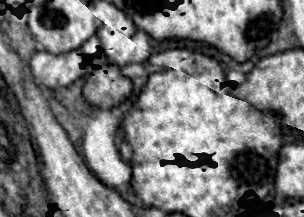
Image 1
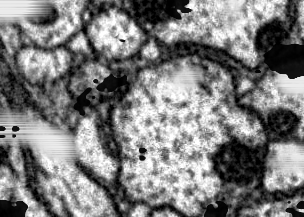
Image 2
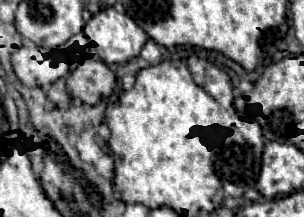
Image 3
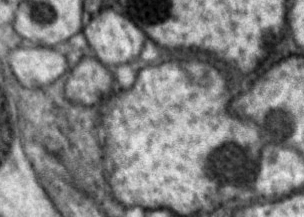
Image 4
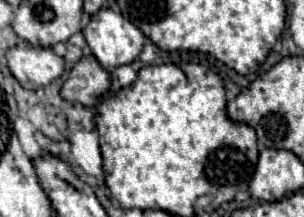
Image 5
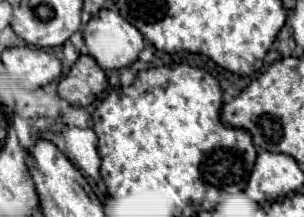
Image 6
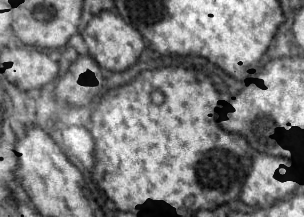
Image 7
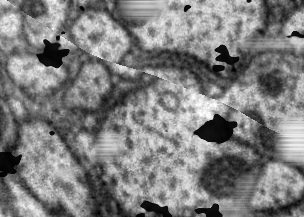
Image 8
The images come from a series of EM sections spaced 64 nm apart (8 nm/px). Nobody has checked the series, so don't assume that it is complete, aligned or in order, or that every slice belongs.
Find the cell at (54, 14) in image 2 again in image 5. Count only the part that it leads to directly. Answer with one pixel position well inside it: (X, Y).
(56, 9)

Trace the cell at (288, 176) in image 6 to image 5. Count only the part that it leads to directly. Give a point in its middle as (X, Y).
(279, 173)

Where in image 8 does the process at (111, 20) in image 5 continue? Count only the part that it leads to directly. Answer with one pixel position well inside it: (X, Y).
(103, 43)

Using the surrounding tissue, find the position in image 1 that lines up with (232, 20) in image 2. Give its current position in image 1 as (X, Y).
(220, 14)

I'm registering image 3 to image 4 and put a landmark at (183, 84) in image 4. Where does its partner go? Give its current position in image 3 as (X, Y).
(183, 84)

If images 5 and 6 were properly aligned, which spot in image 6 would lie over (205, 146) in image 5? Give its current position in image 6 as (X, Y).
(205, 146)

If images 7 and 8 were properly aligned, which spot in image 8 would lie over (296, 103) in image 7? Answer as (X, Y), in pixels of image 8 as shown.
(284, 98)

